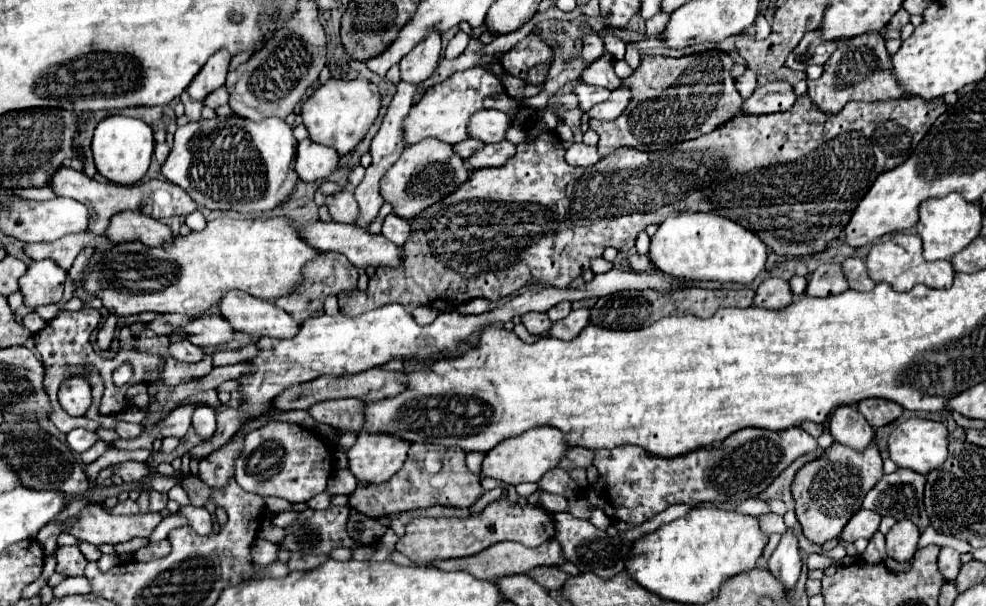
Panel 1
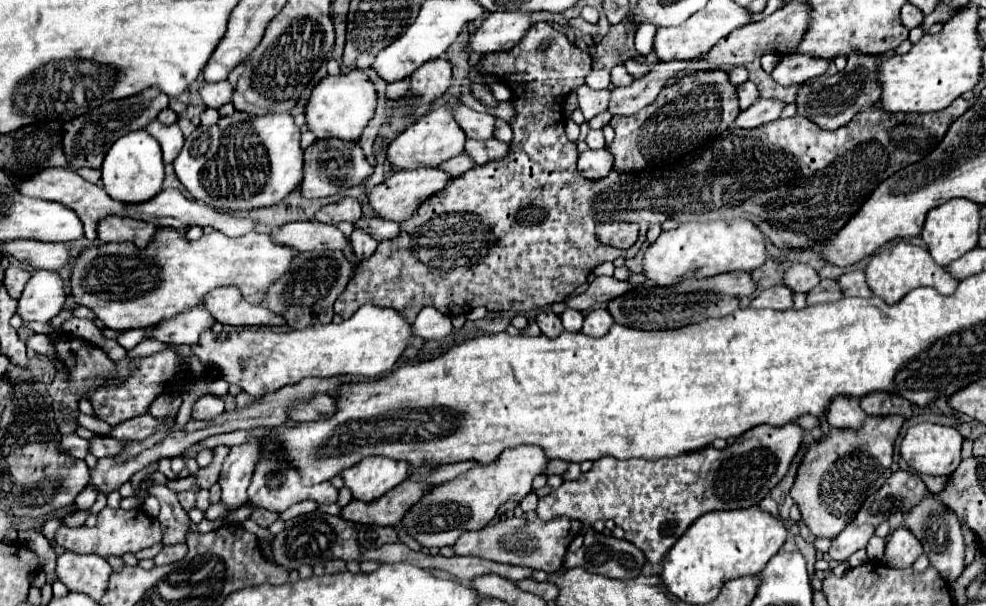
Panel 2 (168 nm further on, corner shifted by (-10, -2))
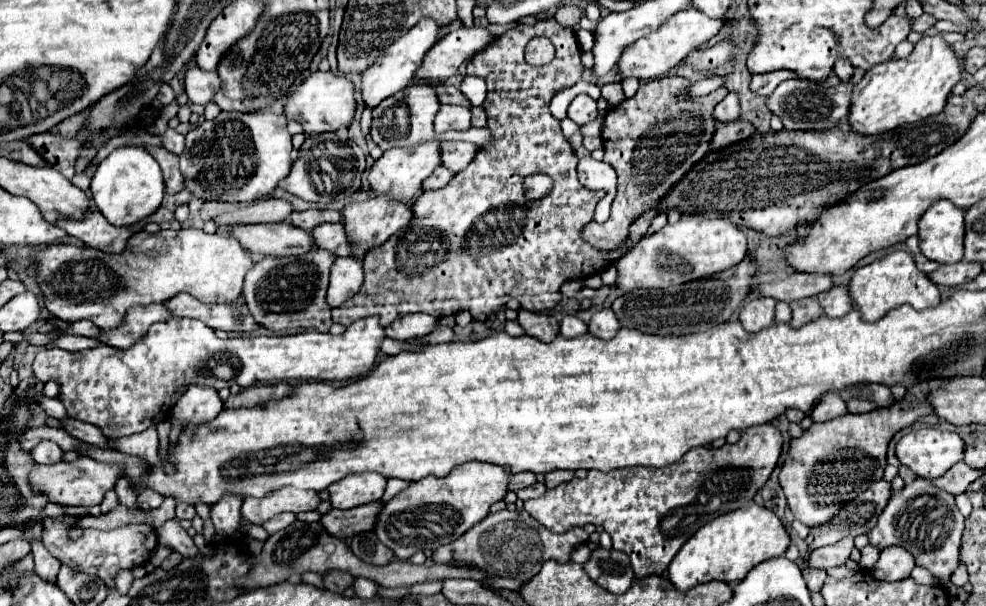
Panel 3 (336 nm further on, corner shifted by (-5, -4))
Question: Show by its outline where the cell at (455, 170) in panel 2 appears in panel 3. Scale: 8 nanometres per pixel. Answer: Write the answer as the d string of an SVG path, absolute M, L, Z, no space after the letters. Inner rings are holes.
M440 165L424 183L422 183L422 187L426 189L426 191L430 191L430 189L438 189L438 187L444 187L444 185L448 185L450 183L450 179L454 177L454 173L450 171L450 169L446 169L444 165Z

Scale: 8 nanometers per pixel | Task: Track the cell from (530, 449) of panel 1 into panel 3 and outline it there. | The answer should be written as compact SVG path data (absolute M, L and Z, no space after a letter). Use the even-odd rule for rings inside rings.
M464 463L444 477L424 477L384 505L384 511L378 515L376 535L398 559L410 559L416 551L448 545L480 523L492 503L506 497L510 477L508 467L492 463Z

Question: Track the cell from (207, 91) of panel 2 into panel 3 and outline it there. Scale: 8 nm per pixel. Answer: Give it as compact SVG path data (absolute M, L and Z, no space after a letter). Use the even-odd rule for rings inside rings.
M194 67L194 69L186 71L184 87L186 87L186 95L192 103L206 105L214 99L216 91L220 89L220 77L218 77L218 73L202 73L198 67Z

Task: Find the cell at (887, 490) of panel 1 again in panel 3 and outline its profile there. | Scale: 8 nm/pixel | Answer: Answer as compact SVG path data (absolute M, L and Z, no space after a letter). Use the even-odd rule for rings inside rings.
M884 479L870 485L870 489L866 489L854 501L850 501L846 509L842 509L838 517L834 517L834 521L828 521L818 529L810 529L810 535L814 537L814 543L810 545L810 549L836 543L846 535L856 537L872 531L876 525L878 513L882 513L882 509L890 501L890 493L892 493L890 483Z

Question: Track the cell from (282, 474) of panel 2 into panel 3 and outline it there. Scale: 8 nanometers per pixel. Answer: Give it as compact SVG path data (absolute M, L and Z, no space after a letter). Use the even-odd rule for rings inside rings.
M282 487L264 497L246 497L242 503L242 517L248 523L262 525L264 521L276 517L278 513L292 511L312 511L320 505L320 495L316 491L302 491L292 487Z

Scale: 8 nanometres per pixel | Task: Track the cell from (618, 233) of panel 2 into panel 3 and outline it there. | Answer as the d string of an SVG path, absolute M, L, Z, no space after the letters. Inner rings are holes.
M664 77L664 79L654 79L646 85L640 85L638 93L632 99L626 99L618 107L610 109L604 117L604 127L602 127L602 141L604 141L604 161L610 163L616 169L618 175L618 193L612 203L612 213L610 219L604 223L588 223L582 229L582 237L596 249L602 251L614 251L628 239L628 227L638 217L638 213L658 205L658 197L682 177L698 159L702 159L708 151L708 143L714 137L718 121L714 119L714 107L726 97L728 89L720 87L710 95L704 97L684 97L690 89L692 81L684 77Z

